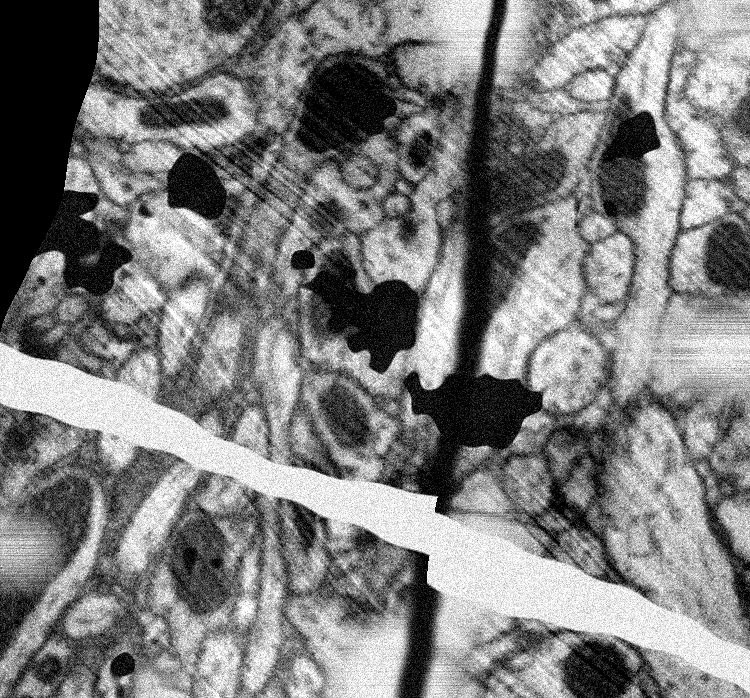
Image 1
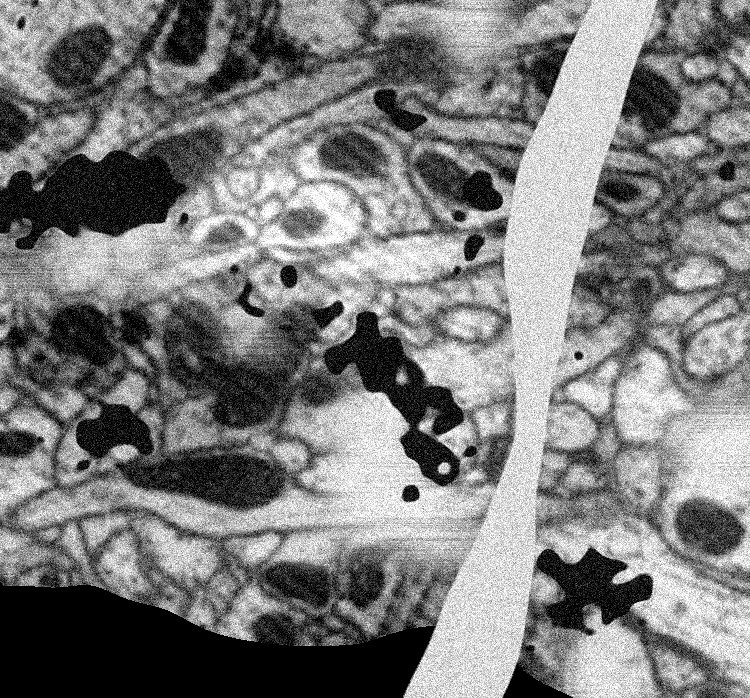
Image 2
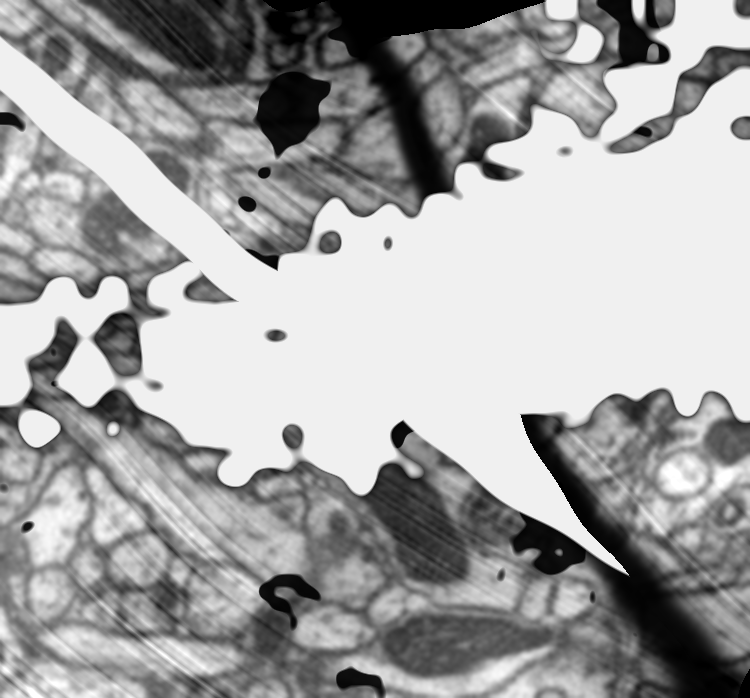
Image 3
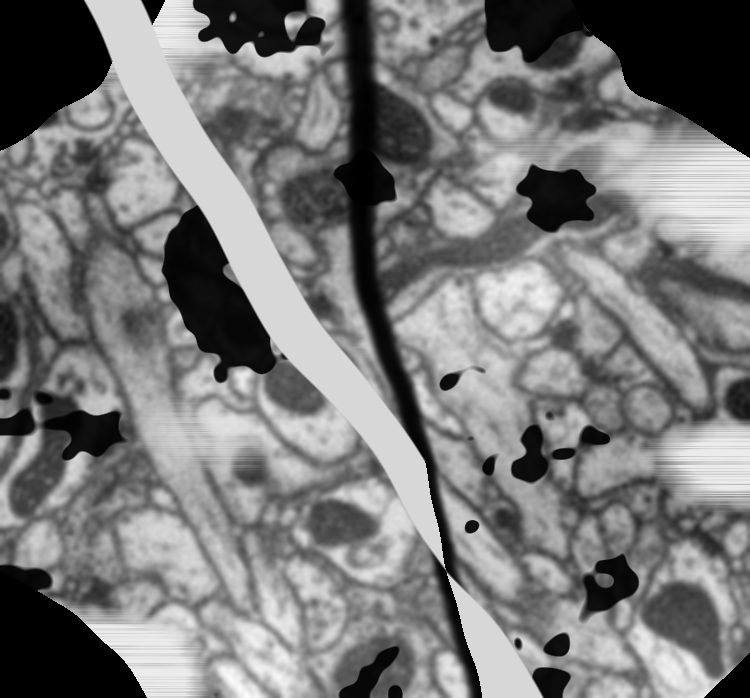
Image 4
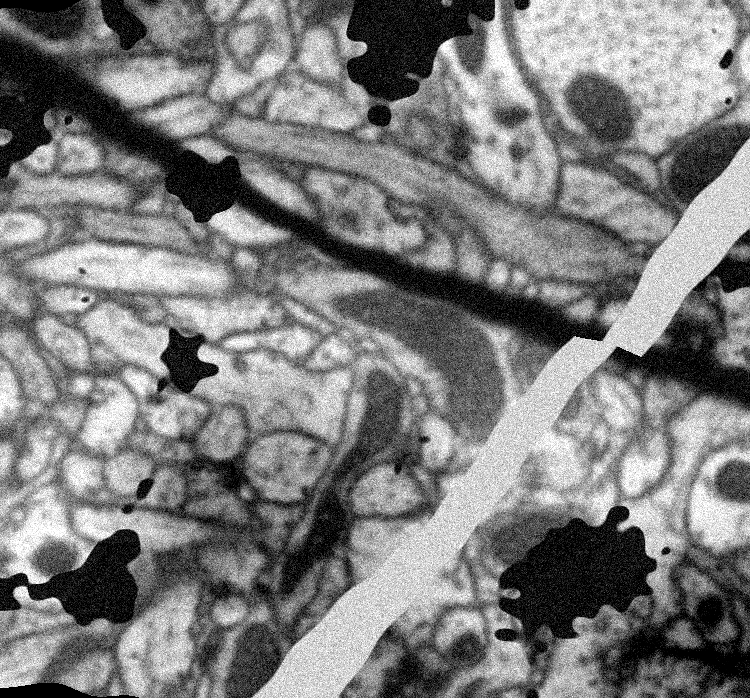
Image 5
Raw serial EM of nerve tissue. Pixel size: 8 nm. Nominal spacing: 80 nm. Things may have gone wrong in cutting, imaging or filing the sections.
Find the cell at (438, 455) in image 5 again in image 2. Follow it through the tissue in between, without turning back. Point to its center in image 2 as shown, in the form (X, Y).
(291, 457)

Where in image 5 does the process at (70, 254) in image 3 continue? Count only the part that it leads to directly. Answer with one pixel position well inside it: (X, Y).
(76, 155)

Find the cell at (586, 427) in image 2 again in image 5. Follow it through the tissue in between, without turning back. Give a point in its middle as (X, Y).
(225, 435)

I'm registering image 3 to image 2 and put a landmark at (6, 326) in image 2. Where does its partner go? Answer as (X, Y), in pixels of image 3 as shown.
(641, 517)

